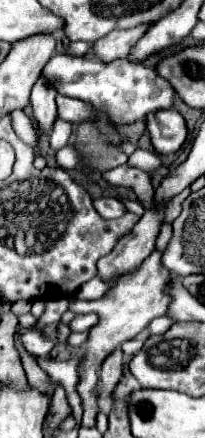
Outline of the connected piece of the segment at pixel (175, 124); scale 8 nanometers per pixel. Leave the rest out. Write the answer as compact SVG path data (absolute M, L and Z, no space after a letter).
M174 108L158 110L146 116L146 130L158 154L174 154L186 140L186 122Z

